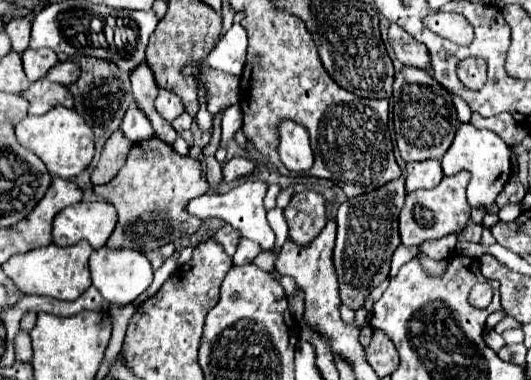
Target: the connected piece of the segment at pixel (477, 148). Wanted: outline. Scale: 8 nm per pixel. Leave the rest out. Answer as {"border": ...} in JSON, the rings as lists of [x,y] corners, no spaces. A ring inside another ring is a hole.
{"border":[[[460,123],[456,137],[442,157],[442,171],[444,175],[454,175],[462,169],[470,171],[470,183],[468,183],[468,203],[472,209],[478,207],[492,207],[494,199],[498,199],[498,191],[506,185],[506,179],[512,175],[512,165],[510,165],[510,151],[512,147],[500,139],[500,135],[494,135],[494,131],[486,129],[476,129],[470,123]]]}

